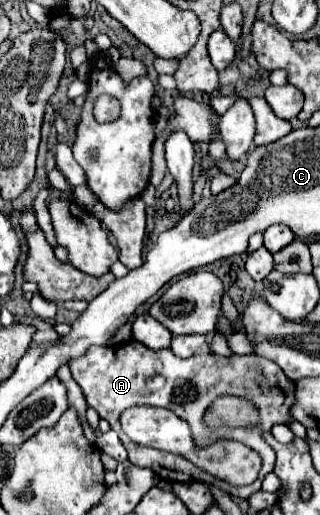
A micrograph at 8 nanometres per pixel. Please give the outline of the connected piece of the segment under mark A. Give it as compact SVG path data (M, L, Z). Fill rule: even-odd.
M129 341L127 347L89 347L81 359L71 359L69 363L71 373L75 383L81 387L85 401L91 409L99 413L101 419L107 419L111 423L111 429L119 435L121 443L125 445L129 453L129 461L147 467L155 471L165 481L205 481L205 483L215 483L219 489L231 493L233 497L247 499L251 493L261 489L261 483L267 473L273 471L276 461L276 454L263 439L263 431L269 431L275 423L285 423L289 417L289 407L295 401L295 383L285 377L281 367L271 363L269 359L259 359L259 355L233 355L231 359L225 359L221 355L213 353L197 353L187 359L179 359L171 353L171 349L147 349L145 345L137 341ZM221 395L235 395L235 397L247 397L259 411L259 427L247 427L247 429L229 429L229 427L207 427L205 425L205 413L211 407L211 403L221 397ZM137 405L155 405L155 407L165 407L183 417L195 435L199 443L209 443L219 437L235 439L253 451L259 453L263 459L259 477L251 485L235 487L227 481L215 479L213 475L207 475L207 471L199 469L191 461L183 459L181 455L171 455L167 451L157 451L151 447L143 447L133 443L125 431L121 429L119 417L121 411ZM205 435L205 439L203 439Z

